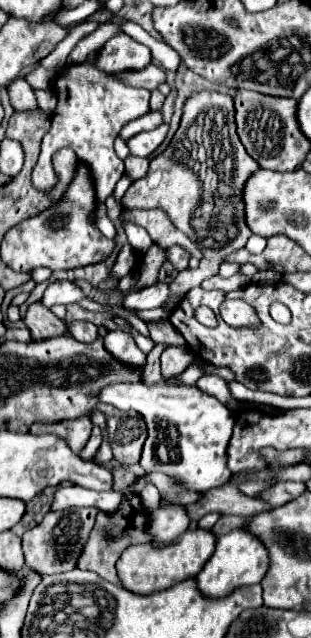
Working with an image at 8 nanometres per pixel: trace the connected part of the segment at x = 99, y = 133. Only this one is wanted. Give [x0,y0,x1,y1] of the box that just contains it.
[40,59,150,207]

